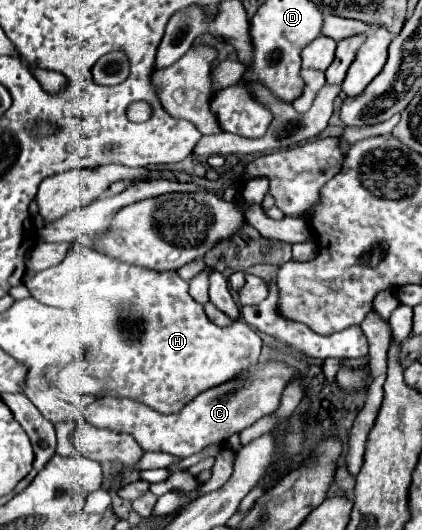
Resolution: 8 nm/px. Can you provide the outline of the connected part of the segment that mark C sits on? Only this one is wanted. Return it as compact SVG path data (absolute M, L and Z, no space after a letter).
M256 362L254 368L250 368L250 376L238 376L238 380L228 380L218 388L208 388L190 400L190 404L186 404L182 410L172 414L156 412L154 408L138 404L130 398L98 398L88 406L86 418L96 428L108 428L134 436L144 452L166 452L178 458L186 458L202 452L212 444L224 446L232 434L240 434L262 416L276 412L282 392L294 376L296 370L284 362Z

